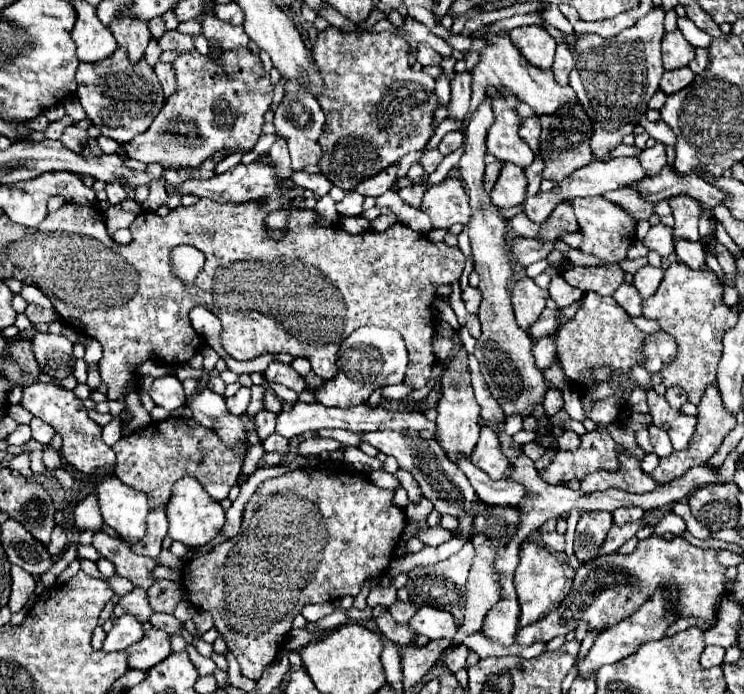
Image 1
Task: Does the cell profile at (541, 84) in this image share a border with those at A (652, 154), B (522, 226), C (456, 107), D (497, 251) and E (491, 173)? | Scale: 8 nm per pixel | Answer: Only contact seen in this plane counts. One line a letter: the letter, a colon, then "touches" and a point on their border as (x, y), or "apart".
A: apart
B: apart
C: touches (470, 96)
D: touches (472, 116)
E: apart

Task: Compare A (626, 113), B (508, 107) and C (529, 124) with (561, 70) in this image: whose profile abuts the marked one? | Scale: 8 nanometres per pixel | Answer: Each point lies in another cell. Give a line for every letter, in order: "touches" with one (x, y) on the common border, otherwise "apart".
A: touches (571, 69)
B: apart
C: apart

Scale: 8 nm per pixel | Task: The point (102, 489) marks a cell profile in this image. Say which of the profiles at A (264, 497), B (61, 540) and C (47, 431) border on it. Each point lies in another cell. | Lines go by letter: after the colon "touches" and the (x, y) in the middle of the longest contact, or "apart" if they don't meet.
A: apart
B: apart
C: apart

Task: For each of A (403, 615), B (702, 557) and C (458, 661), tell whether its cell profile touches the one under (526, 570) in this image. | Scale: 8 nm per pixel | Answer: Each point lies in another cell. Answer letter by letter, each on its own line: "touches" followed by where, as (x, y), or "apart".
A: apart
B: touches (534, 621)
C: apart

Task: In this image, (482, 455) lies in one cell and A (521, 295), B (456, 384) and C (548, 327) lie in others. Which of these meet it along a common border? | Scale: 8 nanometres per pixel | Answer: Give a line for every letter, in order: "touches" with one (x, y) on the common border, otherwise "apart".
A: apart
B: touches (476, 443)
C: apart

